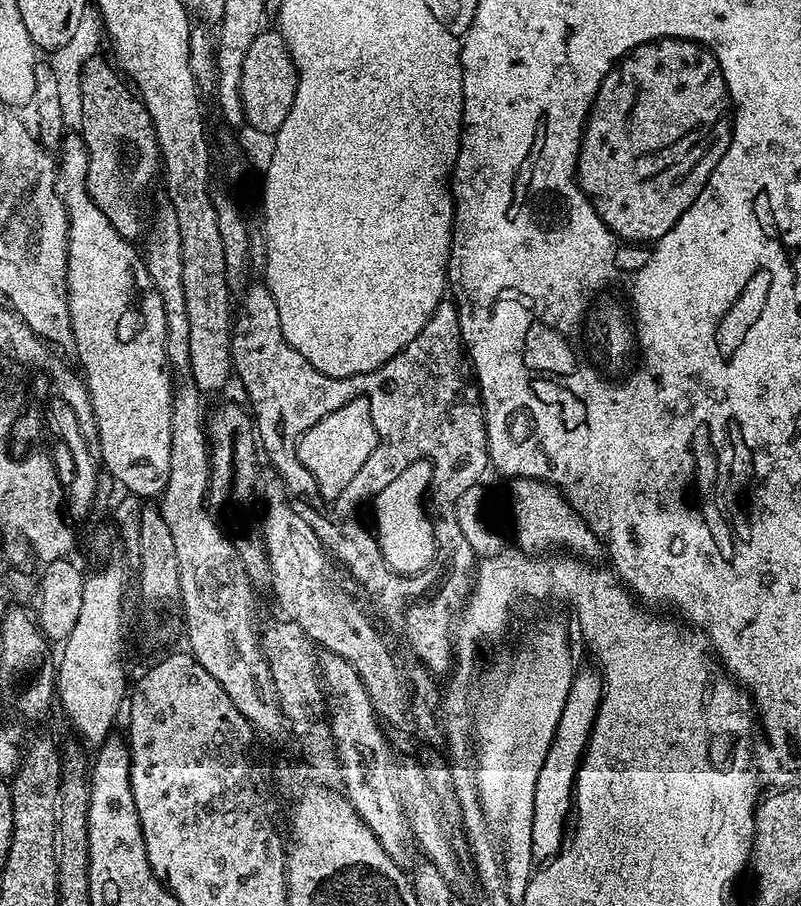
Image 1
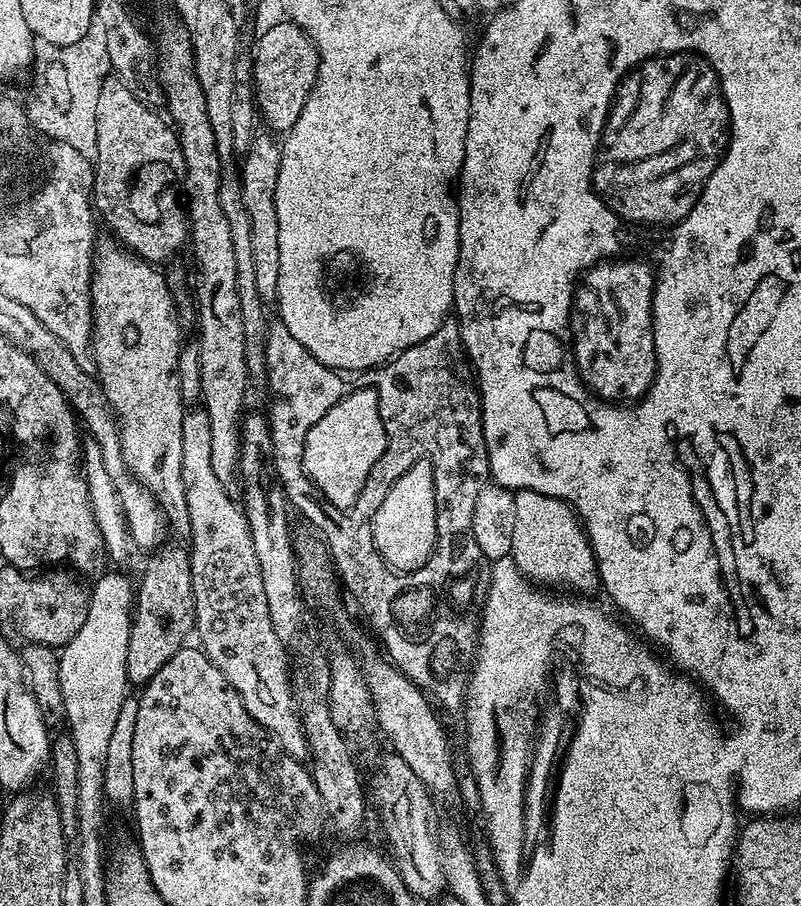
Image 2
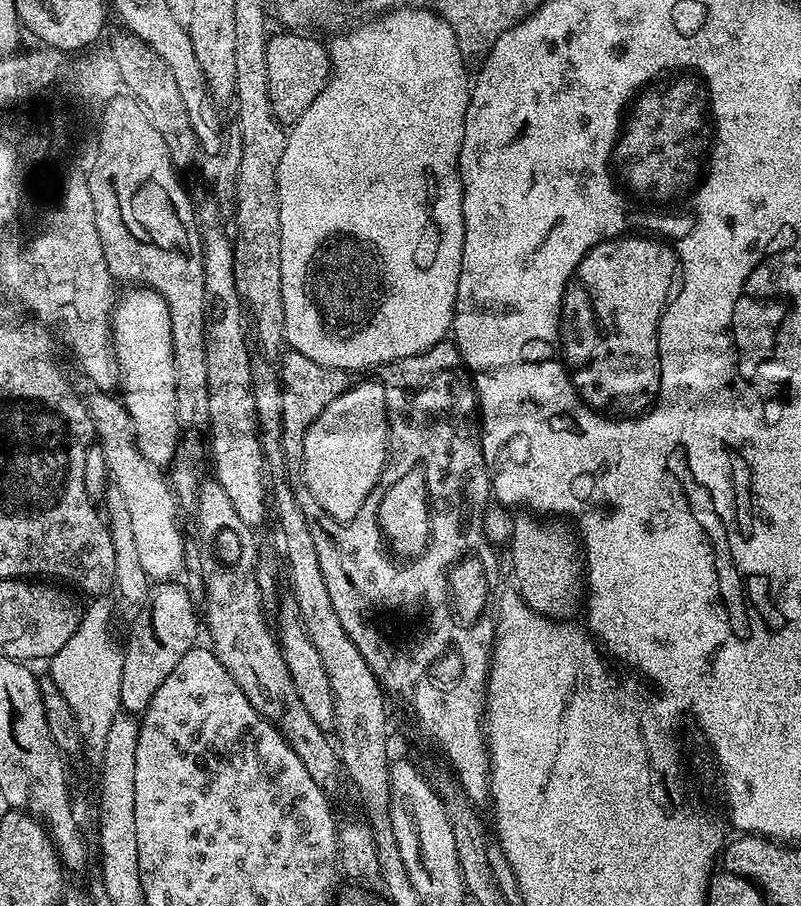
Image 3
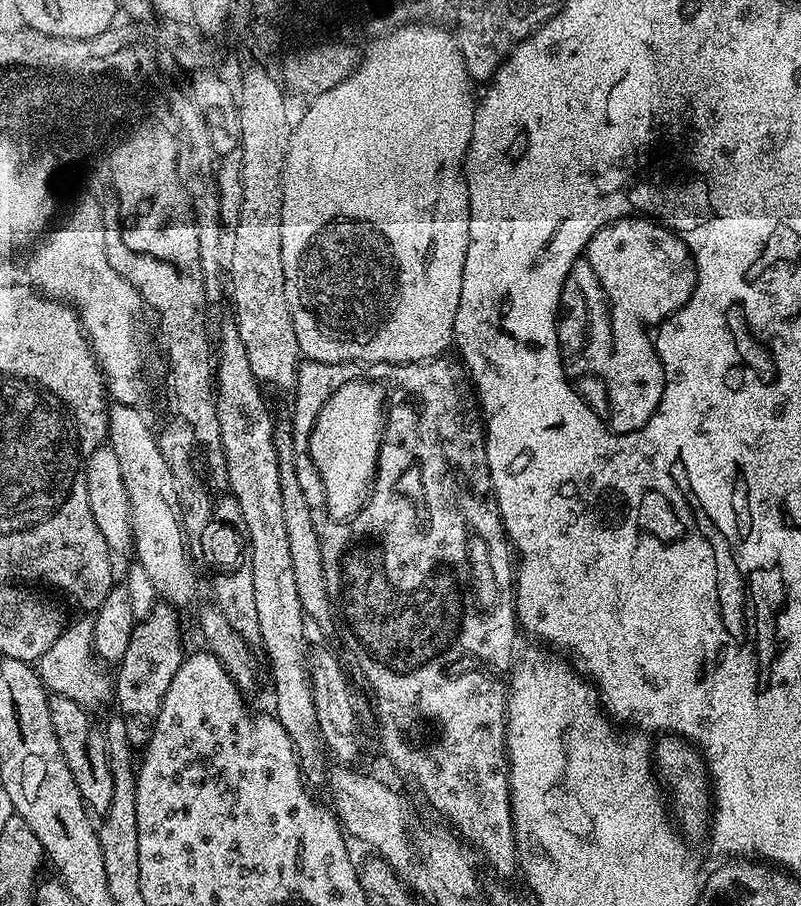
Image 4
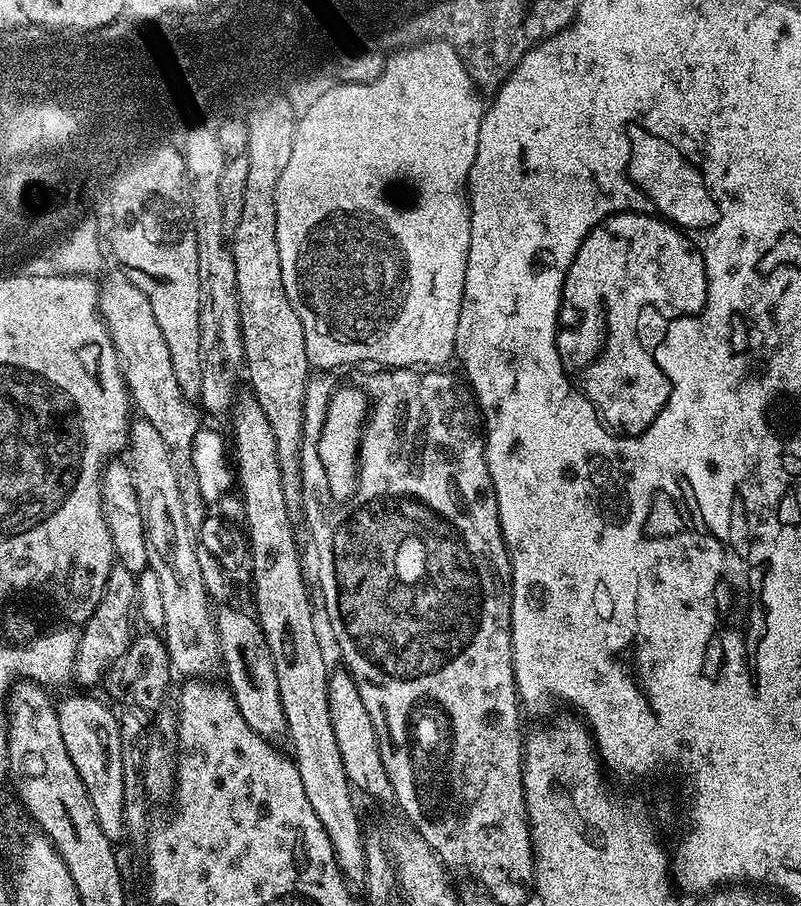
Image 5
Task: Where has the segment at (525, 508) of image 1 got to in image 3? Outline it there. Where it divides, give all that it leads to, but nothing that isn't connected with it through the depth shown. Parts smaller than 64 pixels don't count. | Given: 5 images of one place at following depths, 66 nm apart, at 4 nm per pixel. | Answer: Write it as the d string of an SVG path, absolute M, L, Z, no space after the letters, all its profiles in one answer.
M525 516L526 518L520 520L517 519L514 523L514 527L512 529L512 536L508 541L508 549L510 548L510 560L512 562L512 570L514 572L514 576L517 580L516 584L518 586L517 593L519 594L520 598L524 601L525 604L528 604L535 612L539 613L540 615L544 615L549 619L559 619L559 618L566 618L570 612L574 611L576 608L576 603L581 603L582 600L582 577L585 575L586 568L585 565L582 563L582 548L581 545L578 543L577 537L575 535L570 536L566 531L556 527L550 526L548 524L542 524L536 520L535 517L532 516Z

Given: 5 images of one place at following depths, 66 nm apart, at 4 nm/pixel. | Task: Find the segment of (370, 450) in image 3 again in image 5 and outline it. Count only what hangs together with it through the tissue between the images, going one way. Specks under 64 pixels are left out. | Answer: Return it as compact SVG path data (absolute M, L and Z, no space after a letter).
M341 385L337 387L327 404L326 418L323 419L319 434L319 460L324 470L325 489L337 503L345 503L356 488L356 470L359 468L360 437L370 410L367 393L360 387Z

